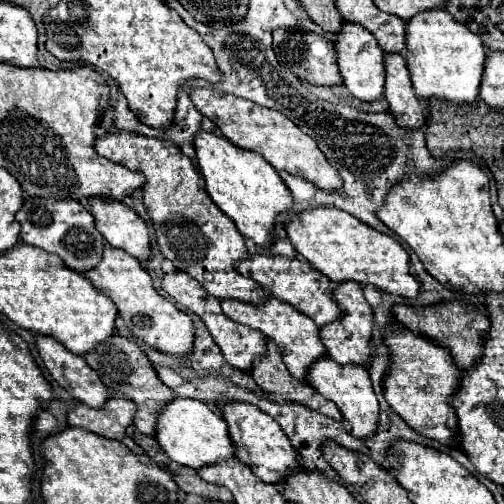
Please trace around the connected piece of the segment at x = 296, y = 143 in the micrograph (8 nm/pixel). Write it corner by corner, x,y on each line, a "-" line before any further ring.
192,89
190,99
194,107
204,117
208,117
226,139
230,139
234,145
242,149
260,153
276,171
288,171
290,175
302,177
324,191
334,191
342,187
342,177
326,161
324,153
316,147
316,141
310,135
302,133
298,125
292,123
288,117
284,117
280,111
260,107
252,101
246,101
216,89

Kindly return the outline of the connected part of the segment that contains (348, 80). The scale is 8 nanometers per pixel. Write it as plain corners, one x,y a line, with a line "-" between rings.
342,23
336,33
334,49
338,53
338,69
342,75
344,87
360,101
376,101
384,93
384,51
378,47
376,37
354,23

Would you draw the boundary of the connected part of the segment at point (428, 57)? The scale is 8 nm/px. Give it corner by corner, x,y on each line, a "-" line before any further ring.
446,9
422,11
406,23
406,65
420,99
442,97
452,103
476,103
486,51
478,35
456,23

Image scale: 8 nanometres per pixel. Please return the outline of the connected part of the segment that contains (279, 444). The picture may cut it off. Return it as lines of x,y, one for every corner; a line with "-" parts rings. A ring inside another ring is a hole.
220,399
216,403
216,409
222,413
222,419
228,423
228,435
236,447
236,457
244,461
256,477
260,477
266,483
278,483
280,479
296,473
296,469
302,469
296,461
296,449
284,435
284,431
278,427
278,423
262,413
258,407
242,401
228,401

